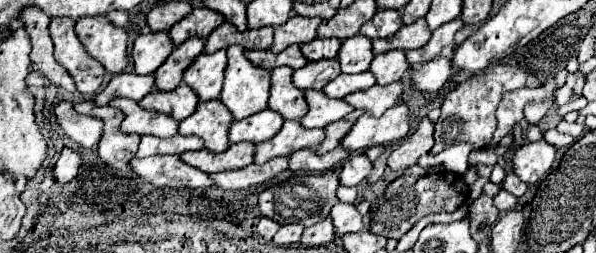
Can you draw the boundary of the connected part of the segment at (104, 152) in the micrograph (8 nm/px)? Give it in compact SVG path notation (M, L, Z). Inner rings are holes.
M83 101L83 103L75 103L77 113L81 115L91 115L97 119L103 119L105 123L105 131L103 137L99 141L99 157L121 171L131 171L129 161L135 157L141 135L125 135L121 133L119 125L123 121L123 113L115 107L99 107L93 101Z

